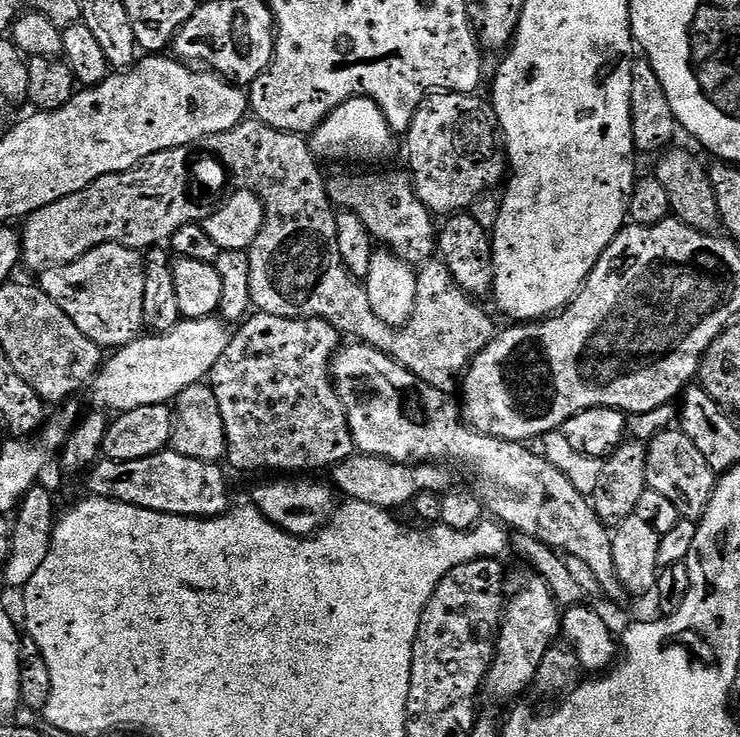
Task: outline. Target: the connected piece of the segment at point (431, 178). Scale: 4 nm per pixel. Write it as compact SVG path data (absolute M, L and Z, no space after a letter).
M433 92L424 97L406 133L407 171L418 198L440 218L471 209L478 197L499 189L509 171L498 114L480 94Z

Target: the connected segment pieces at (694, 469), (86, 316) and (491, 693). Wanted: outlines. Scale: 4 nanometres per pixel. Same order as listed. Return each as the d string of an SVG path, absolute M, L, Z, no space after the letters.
M679 427L665 428L647 441L646 447L646 482L649 489L668 499L681 518L699 522L712 501L718 473L710 466L710 462L706 462L706 458L702 458L694 442L690 442L690 438L686 438Z
M103 244L69 264L53 264L39 273L38 287L102 350L124 348L145 331L142 318L144 257L135 248Z
M523 570L516 576L520 590L505 603L496 639L496 652L488 669L484 692L496 702L515 701L535 683L538 665L562 630L562 612L552 592L538 572Z

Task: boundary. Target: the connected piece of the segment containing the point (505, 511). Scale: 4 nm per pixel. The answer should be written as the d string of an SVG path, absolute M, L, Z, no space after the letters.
M352 342L341 347L332 361L332 382L340 395L342 406L350 426L352 441L356 443L356 452L365 456L381 456L387 460L396 460L400 464L413 462L451 462L461 464L466 471L472 472L476 479L475 487L484 501L485 509L499 523L507 526L513 533L548 544L565 557L579 558L590 566L591 572L598 578L600 591L606 597L616 600L625 595L618 574L614 570L614 546L609 525L598 518L592 508L589 497L576 489L576 484L560 468L555 468L544 456L531 452L527 443L518 440L499 440L481 432L475 432L464 423L461 413L451 404L445 393L434 390L422 382L410 370L406 370L397 360L372 348L363 342Z

